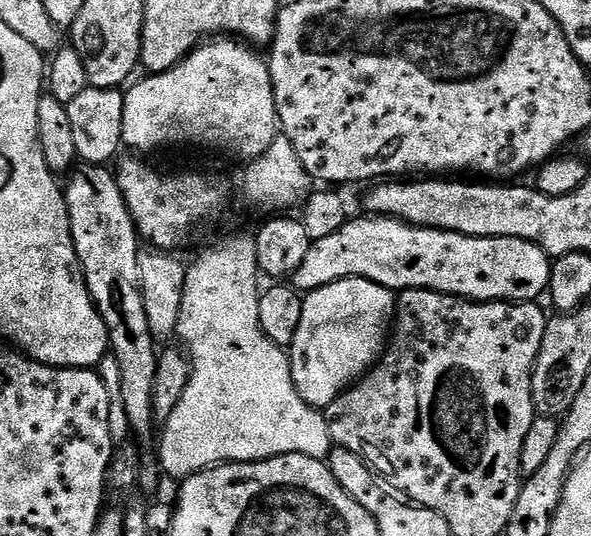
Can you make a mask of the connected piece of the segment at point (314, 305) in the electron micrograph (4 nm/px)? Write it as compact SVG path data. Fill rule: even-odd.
M341 279L302 300L300 329L288 349L292 381L310 407L325 409L369 372L388 343L396 295L367 279Z

